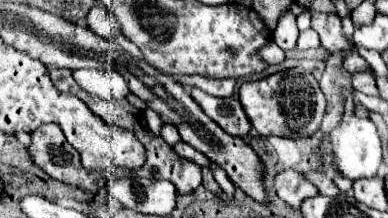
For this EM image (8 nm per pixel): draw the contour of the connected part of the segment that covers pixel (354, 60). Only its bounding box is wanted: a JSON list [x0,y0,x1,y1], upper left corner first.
[344,53,368,73]

